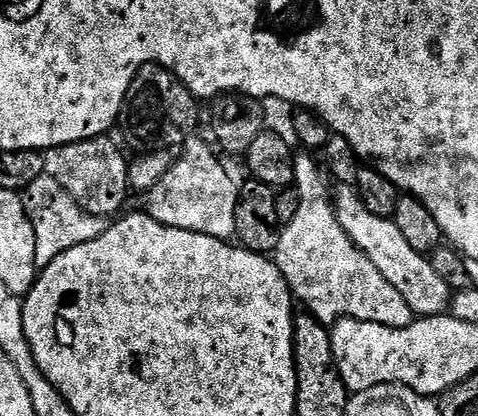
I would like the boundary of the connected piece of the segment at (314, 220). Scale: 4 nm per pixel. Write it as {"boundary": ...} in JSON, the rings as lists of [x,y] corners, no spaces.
{"boundary":[[[297,155],[293,158],[293,185],[299,195],[299,212],[289,225],[282,228],[275,254],[279,271],[290,291],[300,304],[301,301],[305,304],[308,312],[327,327],[336,325],[344,317],[383,323],[383,327],[407,327],[415,320],[411,307],[407,307],[407,299],[403,299],[403,295],[399,295],[399,291],[383,279],[375,263],[371,263],[371,259],[367,259],[367,255],[363,255],[359,246],[349,238],[331,196],[331,185],[329,189],[325,182],[326,174],[321,174],[322,166],[319,161],[317,166],[313,157],[316,156]]]}

